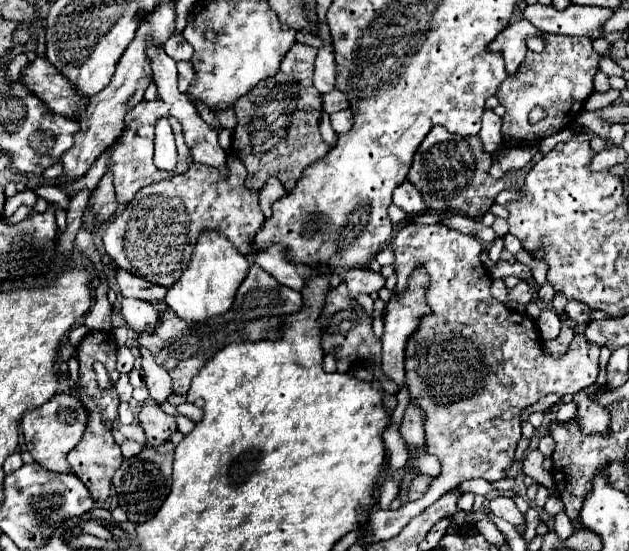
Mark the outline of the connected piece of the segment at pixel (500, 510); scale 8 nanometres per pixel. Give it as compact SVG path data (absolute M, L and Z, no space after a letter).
M497 496L497 498L493 498L493 500L489 502L489 510L491 510L495 516L511 522L513 526L525 528L525 514L519 512L519 508L515 506L515 502L513 502L511 498L507 498L507 496Z

